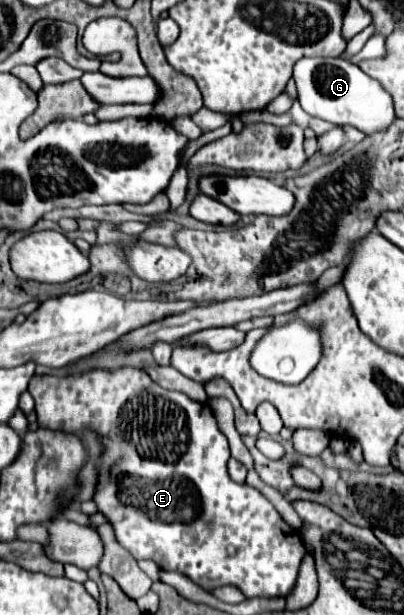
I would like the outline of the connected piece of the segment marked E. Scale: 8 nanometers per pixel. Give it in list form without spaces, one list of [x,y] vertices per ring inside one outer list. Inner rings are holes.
[[[131,367],[111,371],[111,373],[97,369],[97,371],[89,371],[89,373],[75,375],[75,377],[63,377],[63,379],[57,379],[53,375],[33,377],[29,383],[29,393],[35,399],[35,413],[37,413],[39,427],[55,429],[55,431],[63,429],[63,431],[75,431],[75,433],[83,431],[85,427],[91,427],[91,429],[99,431],[99,435],[103,437],[105,455],[99,465],[99,485],[97,485],[95,503],[97,503],[99,511],[111,521],[119,543],[123,543],[123,547],[127,547],[127,551],[135,559],[153,559],[161,569],[183,573],[189,579],[193,579],[197,585],[201,585],[203,589],[235,585],[249,599],[251,597],[287,597],[295,589],[299,567],[307,553],[305,545],[303,545],[299,533],[283,521],[283,517],[277,513],[277,509],[257,489],[253,489],[249,485],[239,485],[229,477],[229,473],[227,473],[227,461],[231,457],[229,443],[227,443],[227,437],[219,431],[215,415],[207,403],[197,403],[179,391],[167,391],[167,389],[159,387],[155,381],[151,381],[151,377],[145,371],[131,369]]]

